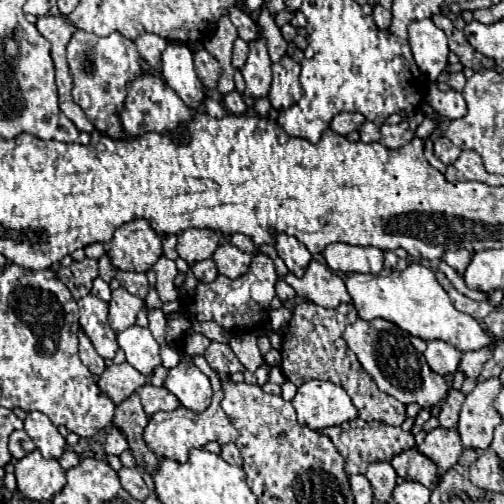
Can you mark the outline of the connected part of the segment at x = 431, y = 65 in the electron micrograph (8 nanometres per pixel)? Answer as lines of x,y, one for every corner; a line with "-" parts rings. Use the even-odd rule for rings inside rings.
432,19
414,21
408,27
408,41
420,71
424,71
430,81
436,81
438,75
446,69
450,53
444,31
438,29

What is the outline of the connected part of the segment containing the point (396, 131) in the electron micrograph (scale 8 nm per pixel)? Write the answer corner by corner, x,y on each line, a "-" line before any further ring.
402,121
398,125
382,125
380,131
382,131
380,143
384,147
388,147
388,149
400,149
402,145
410,143
412,137
414,137
414,133
410,131
410,127
408,127
406,121

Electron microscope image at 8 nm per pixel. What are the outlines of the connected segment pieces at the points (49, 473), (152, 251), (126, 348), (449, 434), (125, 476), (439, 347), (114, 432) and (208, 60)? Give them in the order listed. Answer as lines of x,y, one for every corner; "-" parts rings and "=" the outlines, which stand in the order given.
38,449
14,465
18,491
32,501
50,501
66,485
64,473
56,459
44,459
=
146,219
116,229
108,243
108,257
116,269
146,273
162,255
162,239
=
132,325
126,331
118,333
118,345
126,353
126,361
148,379
152,377
154,367
162,363
160,347
152,337
150,329
=
436,427
434,431
430,431
426,435
426,439
418,447
418,451
424,453
426,457
430,457
440,469
448,471
460,459
464,447
462,447
462,441
460,441
460,435
456,429
=
122,467
122,469
118,471
118,477
120,477
122,487
124,487
134,499
144,501
144,499
150,495
150,491
148,491
148,487
146,487
146,483
144,483
144,479
142,479
142,475
140,475
138,469
126,469
126,467
=
428,341
428,349
424,351
426,361
434,373
450,375
456,371
458,361
462,357
460,351
456,351
452,345
444,341
=
112,427
108,437
106,437
106,447
104,447
106,455
120,455
126,449
128,449
128,441
124,439
124,435
118,429
=
200,49
200,53
194,53
194,67
196,67
196,75
200,77
206,89
214,89
218,85
220,63
206,49

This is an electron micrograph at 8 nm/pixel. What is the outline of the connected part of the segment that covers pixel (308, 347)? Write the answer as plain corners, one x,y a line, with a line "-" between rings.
310,301
300,303
292,313
292,319
288,323
288,333
284,335
284,345
280,349
280,355
282,355
280,369
284,377
290,379
296,387
310,379
322,379
322,381
332,381
336,385
342,385
346,393
352,397
358,409
358,417
364,421
402,425
402,421
406,419
406,407
376,387
376,383
364,373
356,355
348,349
342,337
346,325
354,323
356,317
358,313
352,303
348,305
344,303
336,309
326,309

